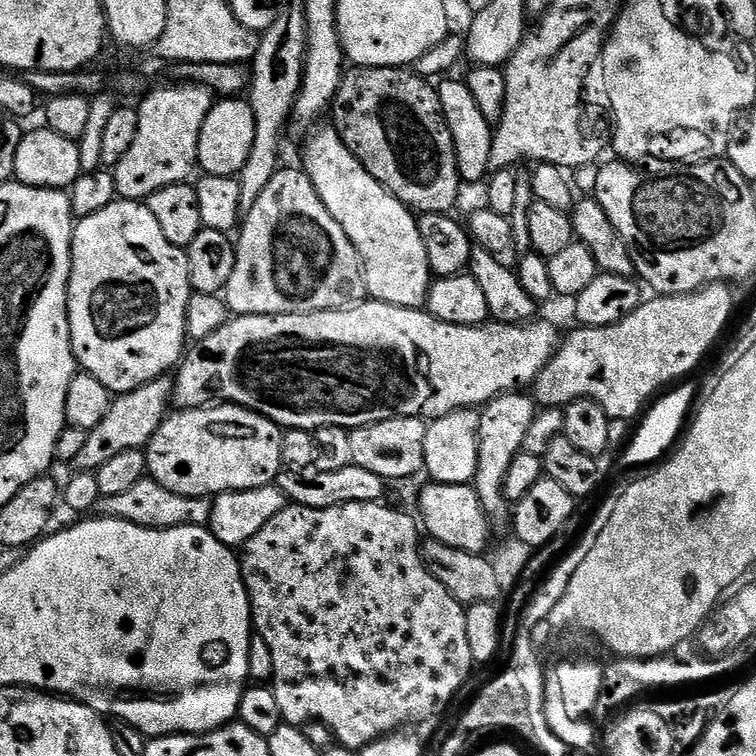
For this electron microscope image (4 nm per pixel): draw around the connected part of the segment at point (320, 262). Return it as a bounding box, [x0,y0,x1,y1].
[223,167,365,316]

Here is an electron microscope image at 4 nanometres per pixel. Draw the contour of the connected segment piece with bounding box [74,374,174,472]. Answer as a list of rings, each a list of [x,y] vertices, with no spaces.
[[[165,374],[157,380],[150,381],[146,386],[138,386],[138,390],[119,393],[113,399],[110,410],[106,410],[106,418],[102,418],[98,426],[88,429],[84,449],[79,452],[78,458],[74,461],[75,471],[95,472],[105,462],[110,462],[110,458],[123,454],[125,450],[147,449],[158,426],[164,421],[165,416],[169,415],[170,405],[173,403],[173,383],[173,377]]]

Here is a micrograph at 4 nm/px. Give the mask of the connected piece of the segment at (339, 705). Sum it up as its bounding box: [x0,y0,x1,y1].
[239,502,474,750]

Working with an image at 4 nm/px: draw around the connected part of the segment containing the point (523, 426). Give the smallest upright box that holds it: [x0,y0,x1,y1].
[474,390,538,522]

